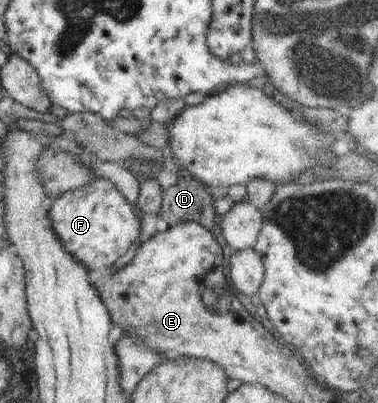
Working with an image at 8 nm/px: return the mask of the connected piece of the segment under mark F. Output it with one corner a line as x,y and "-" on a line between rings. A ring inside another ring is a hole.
95,177
88,185
71,189
50,203
51,228
62,247
89,271
111,267
140,235
141,218
110,180

